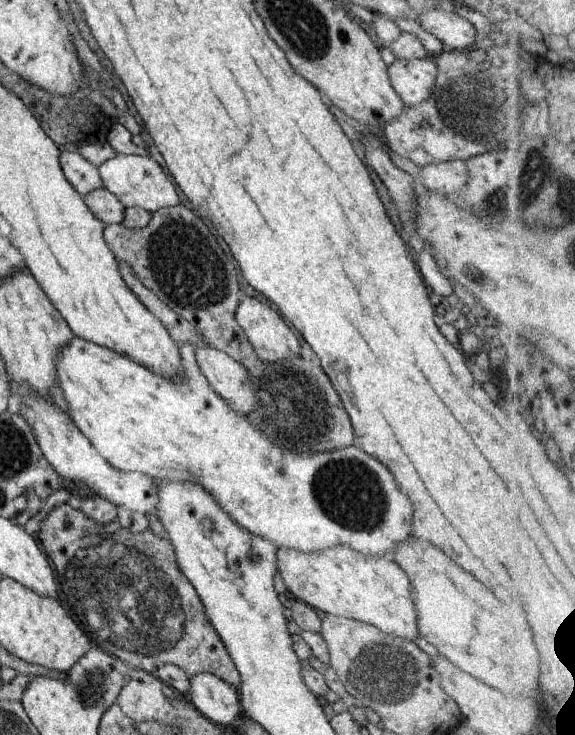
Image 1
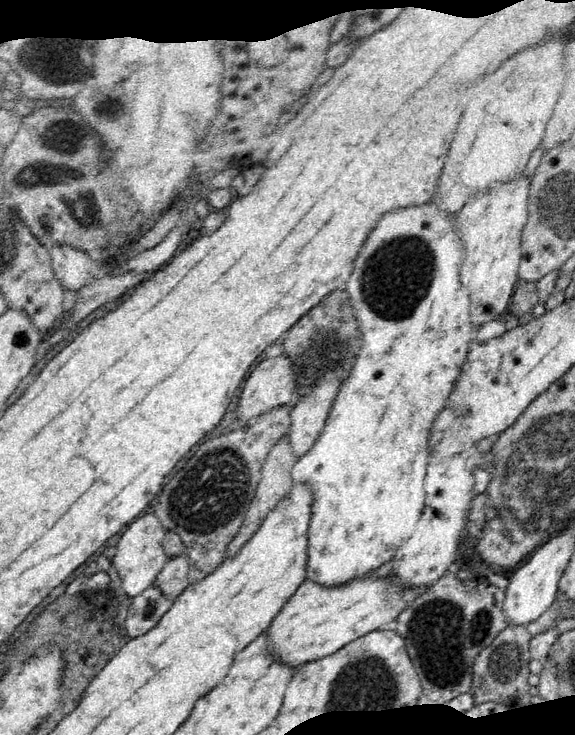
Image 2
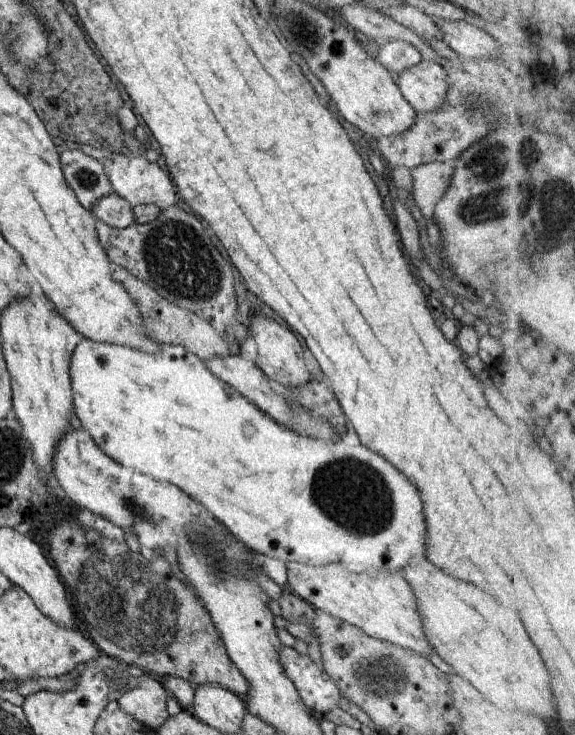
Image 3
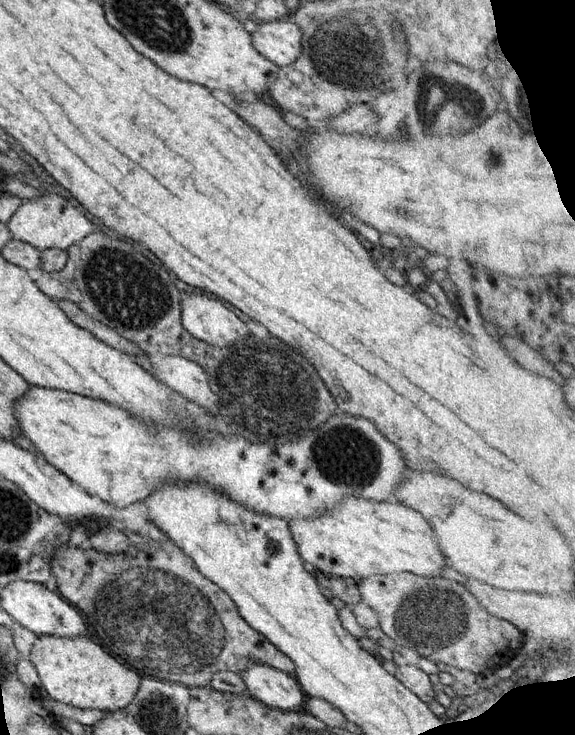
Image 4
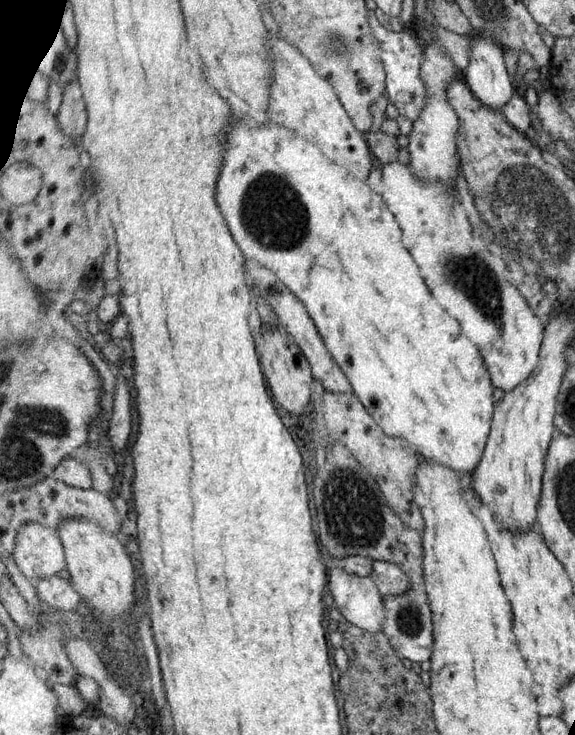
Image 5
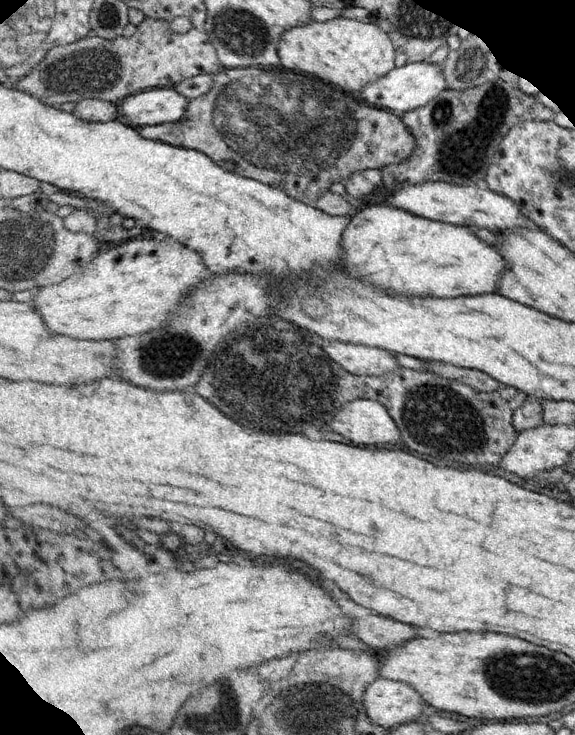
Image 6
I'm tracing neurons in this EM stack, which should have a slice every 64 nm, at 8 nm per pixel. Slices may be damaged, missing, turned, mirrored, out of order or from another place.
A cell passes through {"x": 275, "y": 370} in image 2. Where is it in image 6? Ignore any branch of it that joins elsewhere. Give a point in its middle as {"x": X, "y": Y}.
{"x": 362, "y": 421}

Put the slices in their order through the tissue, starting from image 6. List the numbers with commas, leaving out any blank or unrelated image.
6, 4, 1, 2, 3, 5

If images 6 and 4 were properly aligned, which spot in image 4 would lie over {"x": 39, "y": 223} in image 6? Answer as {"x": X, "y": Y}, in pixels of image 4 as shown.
{"x": 404, "y": 632}

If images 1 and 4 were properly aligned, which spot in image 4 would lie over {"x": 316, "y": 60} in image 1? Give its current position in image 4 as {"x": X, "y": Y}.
{"x": 185, "y": 53}

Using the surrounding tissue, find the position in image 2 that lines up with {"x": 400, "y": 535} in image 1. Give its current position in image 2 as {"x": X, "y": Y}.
{"x": 425, "y": 220}

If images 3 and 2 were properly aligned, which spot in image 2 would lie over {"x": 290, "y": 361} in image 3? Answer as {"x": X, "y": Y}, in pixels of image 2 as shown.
{"x": 281, "y": 367}

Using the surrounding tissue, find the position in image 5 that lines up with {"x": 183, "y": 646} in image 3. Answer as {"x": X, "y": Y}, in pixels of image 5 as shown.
{"x": 499, "y": 155}

